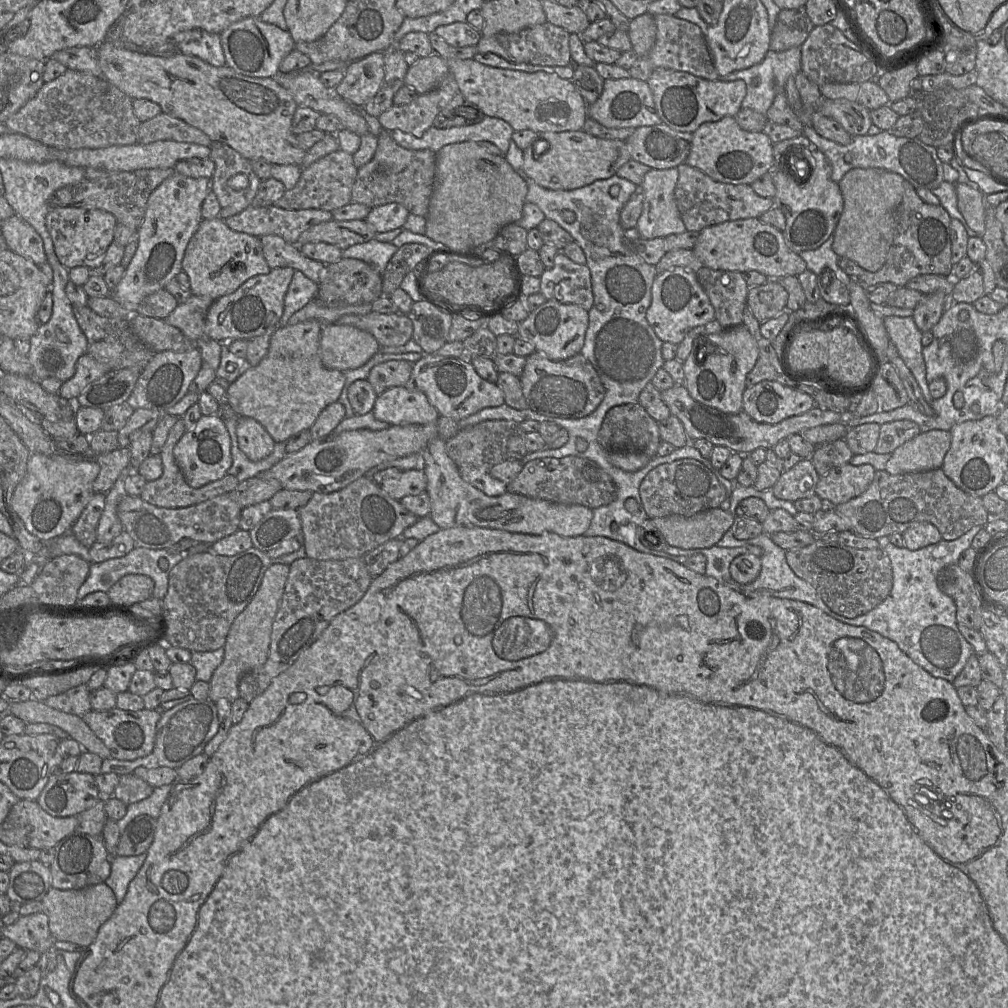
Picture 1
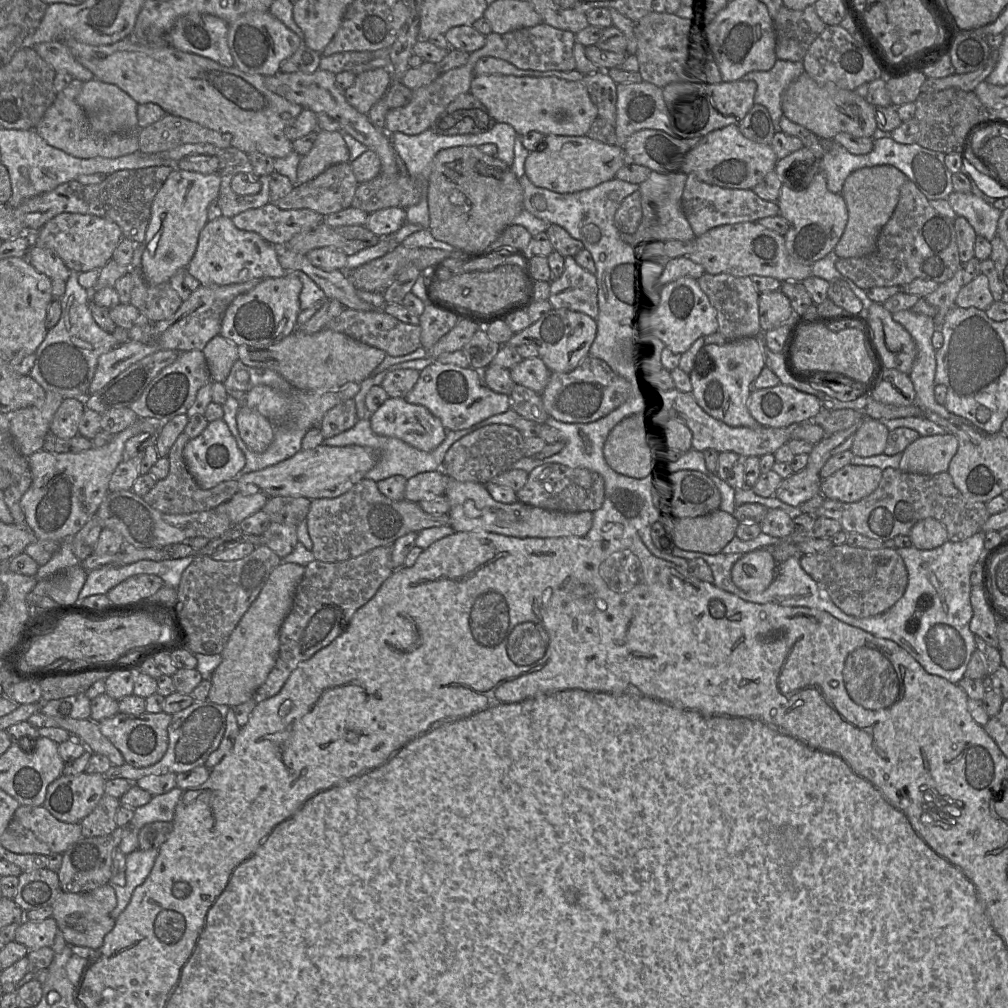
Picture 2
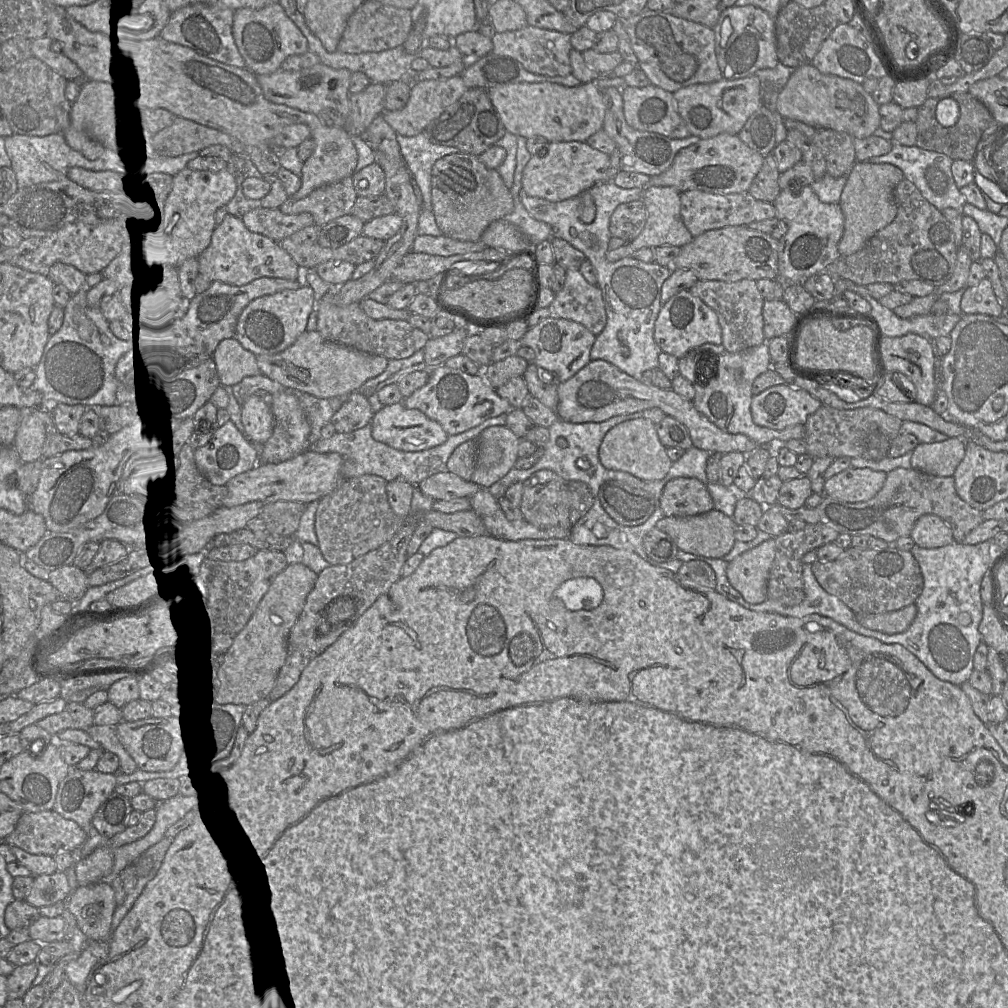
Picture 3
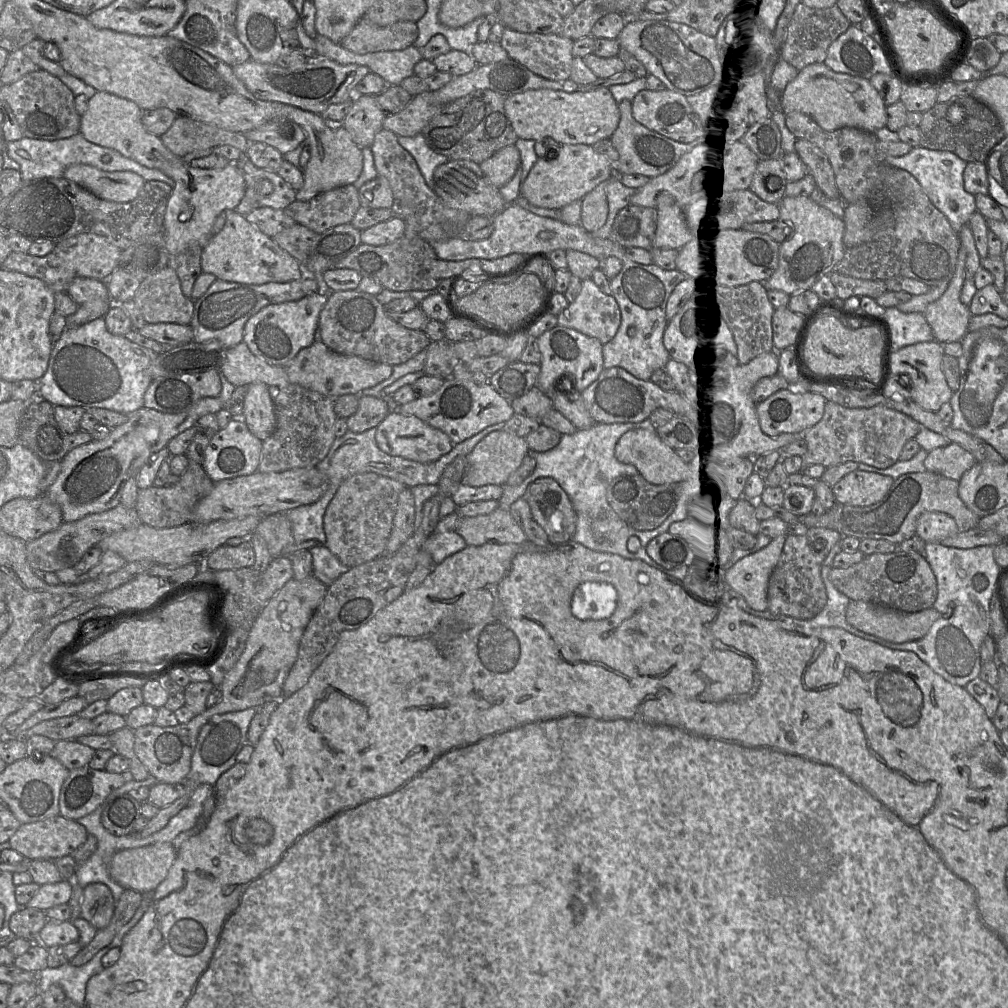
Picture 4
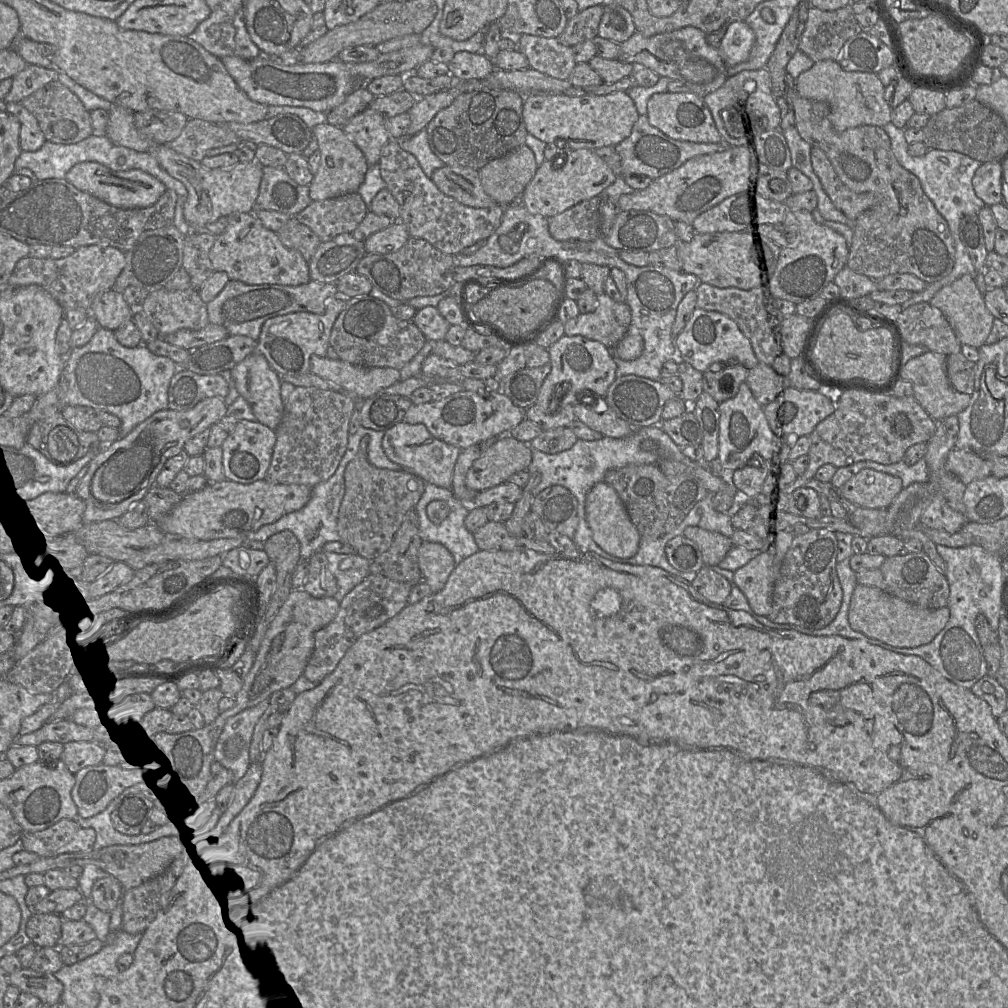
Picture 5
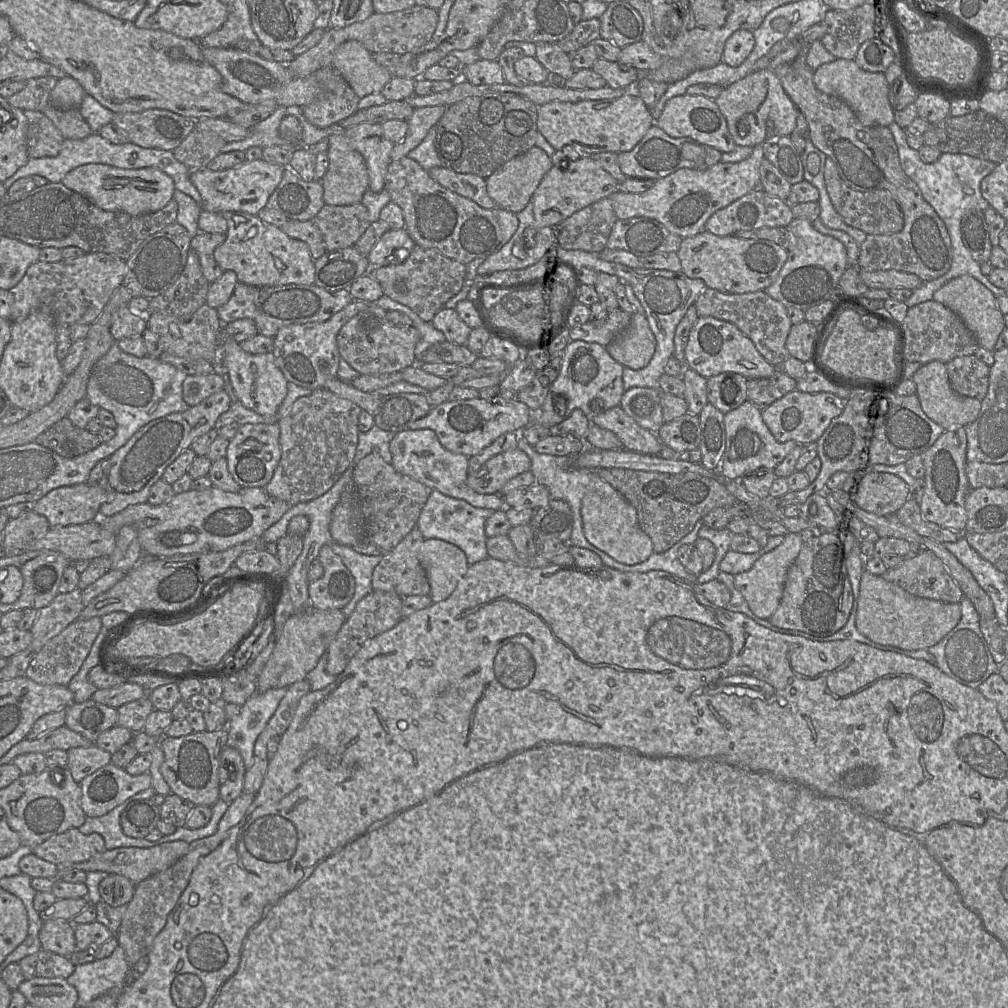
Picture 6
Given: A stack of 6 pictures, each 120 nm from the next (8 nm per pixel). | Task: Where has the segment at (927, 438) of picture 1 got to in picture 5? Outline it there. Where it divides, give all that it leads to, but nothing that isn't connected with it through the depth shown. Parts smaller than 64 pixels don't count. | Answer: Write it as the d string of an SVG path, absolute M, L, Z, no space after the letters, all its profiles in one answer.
M957 448L949 452L945 470L954 474L965 485L992 475L991 467L982 455Z

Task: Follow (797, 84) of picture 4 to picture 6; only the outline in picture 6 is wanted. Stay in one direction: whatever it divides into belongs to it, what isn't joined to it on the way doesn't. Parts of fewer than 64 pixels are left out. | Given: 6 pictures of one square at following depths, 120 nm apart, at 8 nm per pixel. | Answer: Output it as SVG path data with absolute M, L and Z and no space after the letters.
M836 59L819 66L813 75L818 90L846 102L864 126L886 126L894 122L894 112L888 93L889 84L884 73L862 70L854 60Z

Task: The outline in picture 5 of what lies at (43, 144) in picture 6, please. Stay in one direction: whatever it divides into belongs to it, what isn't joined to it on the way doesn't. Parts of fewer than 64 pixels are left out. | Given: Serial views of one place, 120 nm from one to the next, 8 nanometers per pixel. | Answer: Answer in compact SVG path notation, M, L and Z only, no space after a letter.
M4 102L4 105L6 110L17 117L20 122L20 147L22 151L39 150L46 139L37 119L21 103Z

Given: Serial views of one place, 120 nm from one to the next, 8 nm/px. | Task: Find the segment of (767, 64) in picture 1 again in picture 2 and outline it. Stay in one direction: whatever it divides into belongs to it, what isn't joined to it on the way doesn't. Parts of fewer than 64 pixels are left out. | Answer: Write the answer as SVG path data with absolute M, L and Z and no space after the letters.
M777 58L775 65L770 70L752 71L741 78L756 82L754 103L761 104L768 109L776 132L781 130L780 119L784 116L782 95L789 84L802 75L804 71L802 61L794 62Z

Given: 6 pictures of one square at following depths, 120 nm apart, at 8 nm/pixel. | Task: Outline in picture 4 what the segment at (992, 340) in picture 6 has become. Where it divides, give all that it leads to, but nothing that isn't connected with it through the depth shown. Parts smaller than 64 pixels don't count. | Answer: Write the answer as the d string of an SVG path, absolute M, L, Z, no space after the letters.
M960 244L953 278L943 295L929 304L924 312L935 340L941 344L961 342L969 331L972 314L969 306L960 300L961 290L965 282L965 261L966 250Z

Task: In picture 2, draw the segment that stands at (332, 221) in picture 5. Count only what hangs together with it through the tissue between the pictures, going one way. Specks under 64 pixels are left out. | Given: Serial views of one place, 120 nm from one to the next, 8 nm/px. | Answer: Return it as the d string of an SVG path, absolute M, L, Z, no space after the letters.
M350 162L339 163L330 166L314 179L295 186L288 195L274 205L281 210L311 209L327 216L351 206L358 184Z

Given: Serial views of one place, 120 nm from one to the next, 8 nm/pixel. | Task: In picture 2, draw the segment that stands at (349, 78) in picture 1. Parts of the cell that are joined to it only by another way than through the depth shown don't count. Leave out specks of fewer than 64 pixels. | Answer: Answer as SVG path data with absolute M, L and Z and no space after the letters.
M380 67L357 74L353 85L343 94L352 107L367 115L371 107L386 95L391 84L392 75Z

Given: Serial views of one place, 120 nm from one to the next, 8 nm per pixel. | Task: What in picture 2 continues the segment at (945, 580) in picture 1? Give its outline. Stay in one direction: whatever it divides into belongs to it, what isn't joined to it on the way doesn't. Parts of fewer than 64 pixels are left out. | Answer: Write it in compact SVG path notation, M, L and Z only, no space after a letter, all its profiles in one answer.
M979 585L972 586L970 602L973 609L973 616L969 625L971 632L975 636L981 637L992 647L998 648L997 623Z

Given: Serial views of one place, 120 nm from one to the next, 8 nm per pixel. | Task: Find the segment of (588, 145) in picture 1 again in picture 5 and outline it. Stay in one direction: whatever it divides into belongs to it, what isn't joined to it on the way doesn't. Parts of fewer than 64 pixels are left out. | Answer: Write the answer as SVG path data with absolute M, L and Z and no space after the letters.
M571 150L562 168L558 169L557 161L554 164L546 160L538 167L522 194L523 204L531 214L550 218L582 201L600 196L615 180L616 175L594 150Z

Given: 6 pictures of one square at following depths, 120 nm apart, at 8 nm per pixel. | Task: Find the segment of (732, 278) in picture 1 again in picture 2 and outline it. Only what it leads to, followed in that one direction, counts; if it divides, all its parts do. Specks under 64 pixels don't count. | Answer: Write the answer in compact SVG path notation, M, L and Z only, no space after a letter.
M704 273L697 281L712 306L716 309L719 332L727 341L756 337L761 332L759 318L760 292L748 276L735 277L724 273Z

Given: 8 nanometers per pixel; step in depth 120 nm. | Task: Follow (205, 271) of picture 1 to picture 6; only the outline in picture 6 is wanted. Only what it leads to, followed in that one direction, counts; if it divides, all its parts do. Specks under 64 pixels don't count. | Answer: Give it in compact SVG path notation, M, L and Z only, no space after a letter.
M224 211L220 214L227 221L226 239L214 250L214 258L223 271L234 271L239 282L251 286L278 286L287 284L313 284L315 265L307 243L289 237L281 228L269 224L257 215L243 211Z

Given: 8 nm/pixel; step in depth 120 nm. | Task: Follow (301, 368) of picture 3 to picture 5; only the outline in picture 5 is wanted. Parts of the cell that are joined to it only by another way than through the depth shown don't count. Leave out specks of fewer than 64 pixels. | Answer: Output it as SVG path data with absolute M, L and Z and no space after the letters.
M313 355L310 359L310 373L332 381L366 399L382 388L394 385L400 380L400 371L390 367L364 367Z

